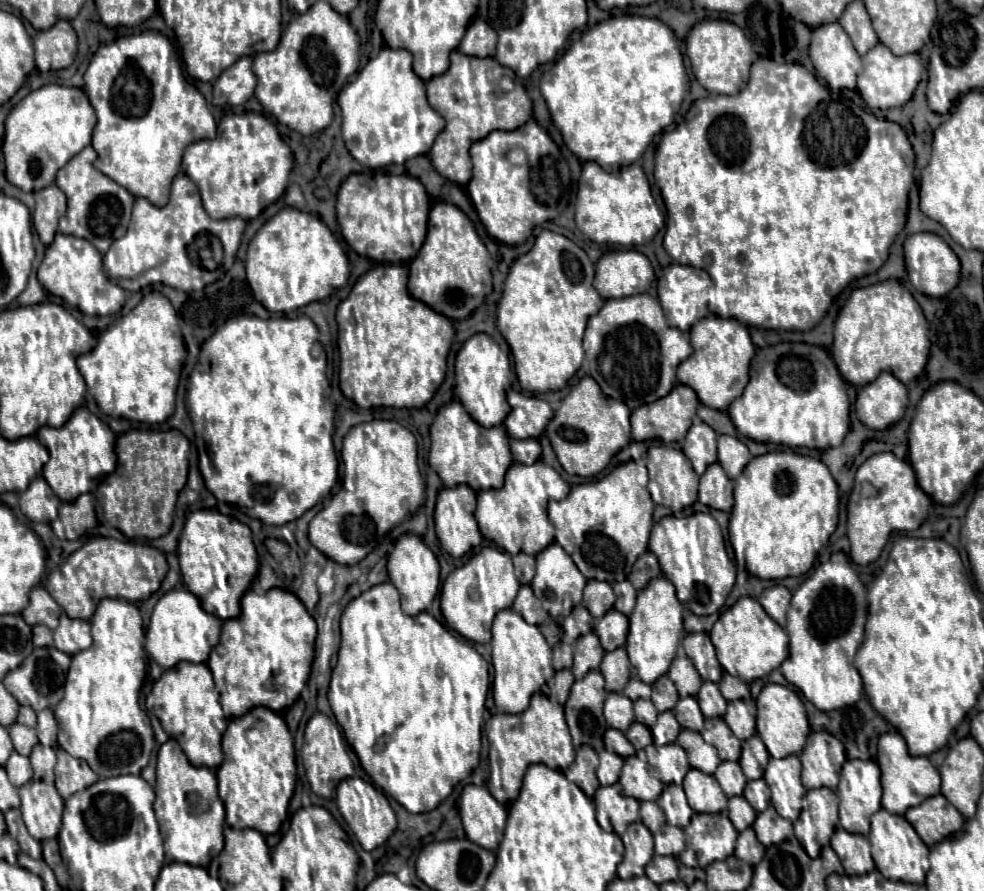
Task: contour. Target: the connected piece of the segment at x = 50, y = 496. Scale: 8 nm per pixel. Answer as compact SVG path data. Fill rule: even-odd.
M40 476L20 494L20 510L32 522L52 522L58 516L60 500Z

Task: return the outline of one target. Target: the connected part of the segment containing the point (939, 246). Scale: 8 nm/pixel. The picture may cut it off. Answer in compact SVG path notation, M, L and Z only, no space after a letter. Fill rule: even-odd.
M932 232L910 234L904 242L904 256L906 256L906 272L912 286L930 298L946 296L960 280L960 260L938 234Z

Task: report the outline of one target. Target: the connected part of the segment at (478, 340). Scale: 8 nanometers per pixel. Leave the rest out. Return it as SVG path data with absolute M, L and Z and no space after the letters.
M474 334L464 342L462 350L456 356L454 396L466 406L468 414L480 426L500 426L506 420L506 414L510 414L506 392L511 389L515 378L508 353L500 350L500 346L488 334Z

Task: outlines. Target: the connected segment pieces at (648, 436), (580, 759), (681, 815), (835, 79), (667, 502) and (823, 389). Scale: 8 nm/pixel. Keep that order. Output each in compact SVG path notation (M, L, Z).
M678 384L672 388L672 392L666 398L660 398L658 402L640 406L632 412L632 438L636 442L642 440L662 440L662 442L680 442L686 438L686 432L692 424L692 418L696 416L696 408L698 408L698 396L694 394L694 390L690 390L690 386Z
M580 746L576 750L576 760L566 770L566 778L580 786L580 790L592 798L594 792L600 788L600 782L596 778L598 768L598 756L590 746Z
M674 784L666 786L656 802L662 808L662 812L666 814L668 824L678 826L678 828L684 828L694 814L686 802L686 794L684 794L682 786L674 786Z
M838 22L812 30L810 58L818 76L822 74L822 78L828 82L828 88L856 88L862 60Z
M652 446L648 450L646 468L650 472L648 492L656 504L678 512L678 510L688 508L696 502L696 498L698 498L698 474L694 474L690 460L680 450L674 450L670 446Z
M786 342L786 344L760 348L752 360L750 382L744 394L730 404L728 416L732 418L738 434L756 442L784 444L790 448L824 450L824 448L840 446L850 430L850 402L846 394L846 382L842 380L830 354L824 348L810 344Z

